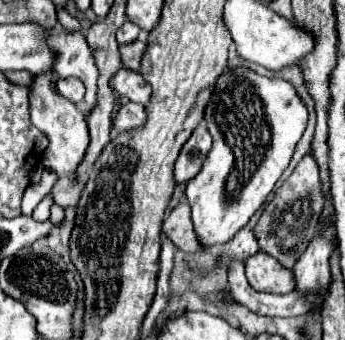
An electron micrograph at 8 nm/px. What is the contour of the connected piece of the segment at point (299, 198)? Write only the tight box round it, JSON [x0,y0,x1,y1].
[255,152,325,268]

